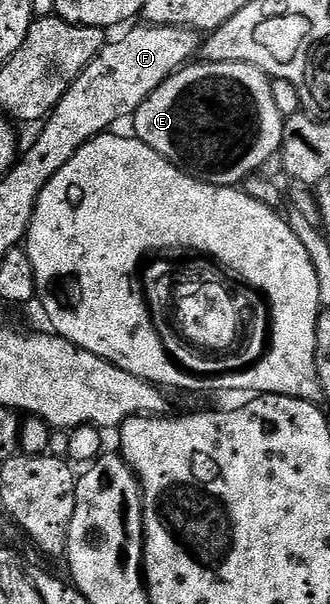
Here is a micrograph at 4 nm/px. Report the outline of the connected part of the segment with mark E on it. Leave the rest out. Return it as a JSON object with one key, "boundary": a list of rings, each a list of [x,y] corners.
{"boundary":[[[207,62],[189,63],[175,72],[142,106],[138,106],[134,123],[135,139],[140,140],[150,150],[166,158],[187,176],[195,176],[208,184],[223,188],[243,185],[249,176],[257,175],[268,159],[275,157],[284,137],[284,115],[274,103],[272,80],[262,69],[249,64],[210,64]]]}

